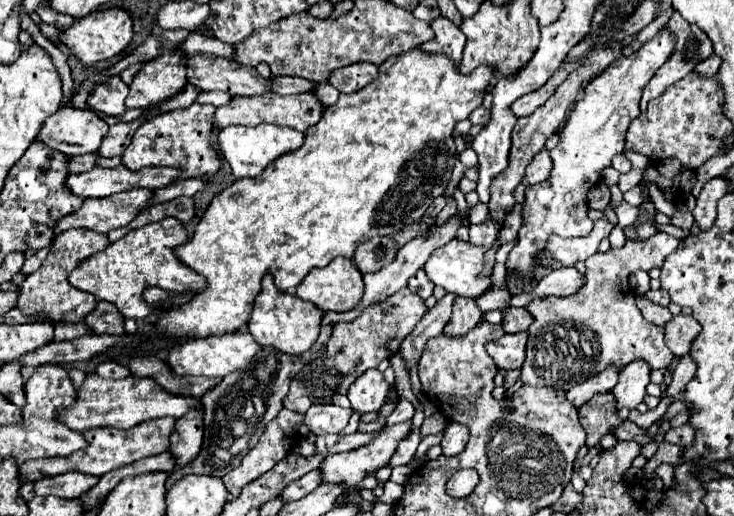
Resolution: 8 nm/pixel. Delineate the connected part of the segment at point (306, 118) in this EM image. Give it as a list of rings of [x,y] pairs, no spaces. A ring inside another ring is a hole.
[[[273,92],[261,94],[261,96],[245,96],[245,98],[233,98],[229,104],[217,108],[215,116],[213,116],[213,124],[217,128],[225,128],[225,126],[257,126],[263,122],[271,122],[271,124],[279,124],[279,126],[289,126],[295,128],[299,132],[305,132],[309,126],[317,124],[321,120],[323,114],[323,104],[319,102],[319,98],[313,92],[303,92],[303,94],[295,94],[295,96],[279,96]]]

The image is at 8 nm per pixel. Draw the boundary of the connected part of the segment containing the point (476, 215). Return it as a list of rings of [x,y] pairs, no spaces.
[[[479,202],[469,213],[470,224],[481,224],[488,218],[488,205]]]

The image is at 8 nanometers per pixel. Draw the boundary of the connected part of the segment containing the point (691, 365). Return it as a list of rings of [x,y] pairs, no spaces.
[[[689,354],[679,358],[679,362],[677,362],[675,370],[673,370],[673,380],[671,380],[669,388],[667,388],[667,396],[677,396],[687,386],[687,382],[695,376],[695,372],[697,372],[697,364]]]

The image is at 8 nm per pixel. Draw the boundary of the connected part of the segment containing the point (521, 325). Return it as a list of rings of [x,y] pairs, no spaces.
[[[505,308],[503,310],[503,320],[501,326],[505,332],[515,334],[527,330],[531,324],[531,314],[525,308]]]

